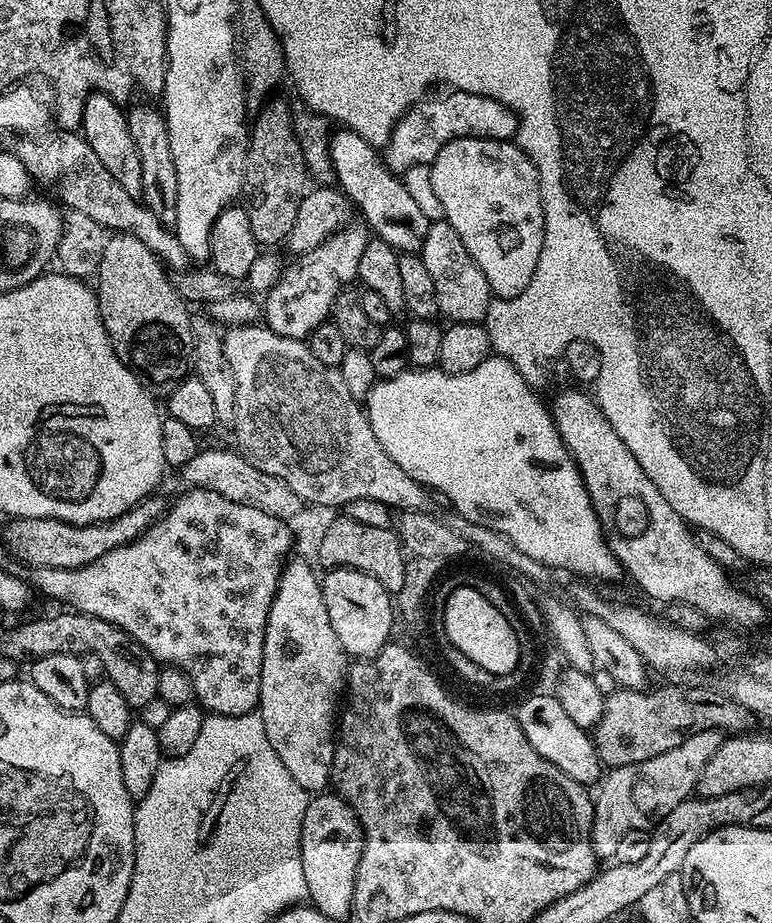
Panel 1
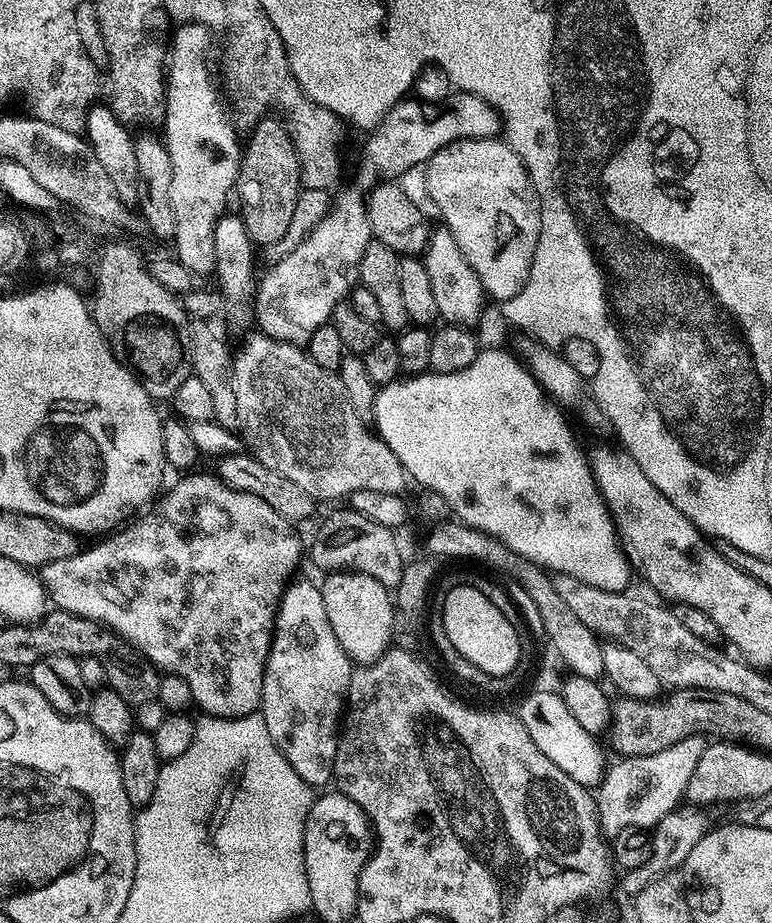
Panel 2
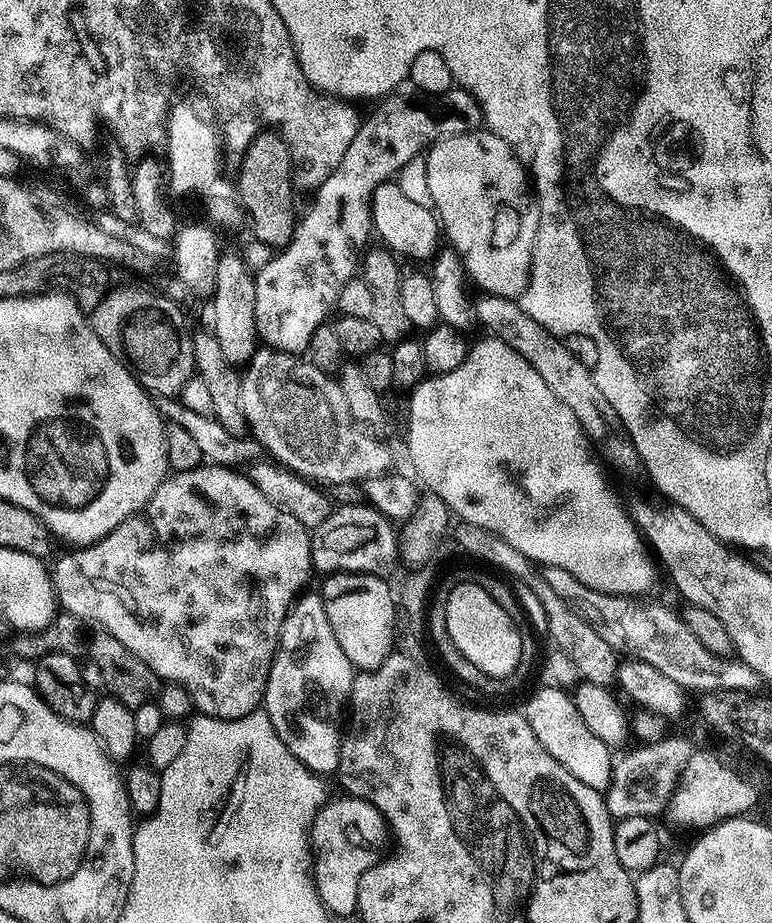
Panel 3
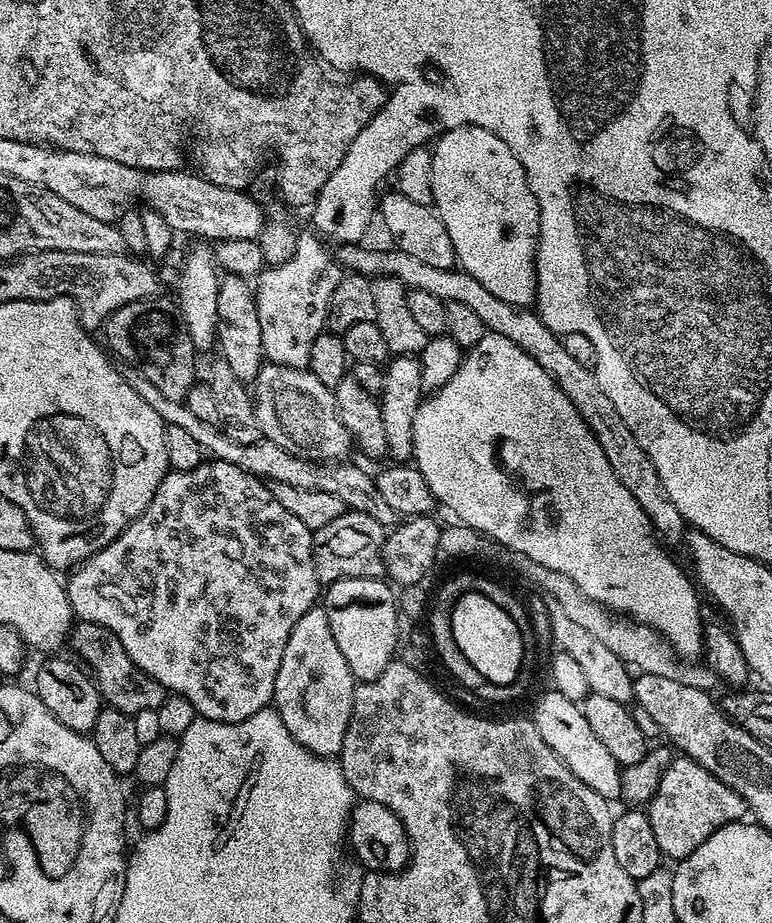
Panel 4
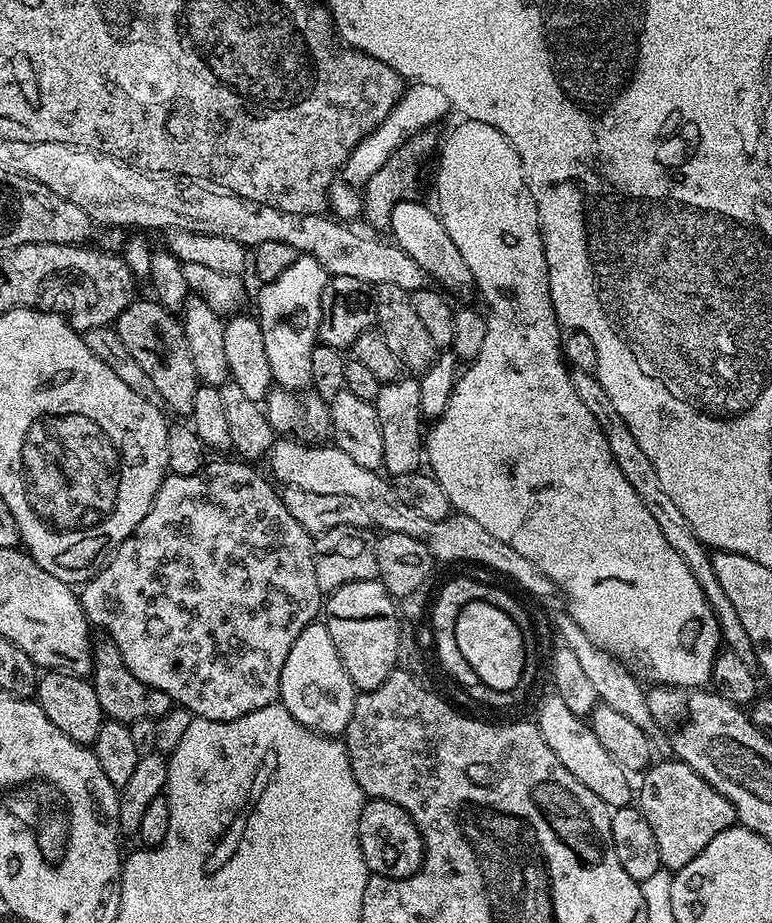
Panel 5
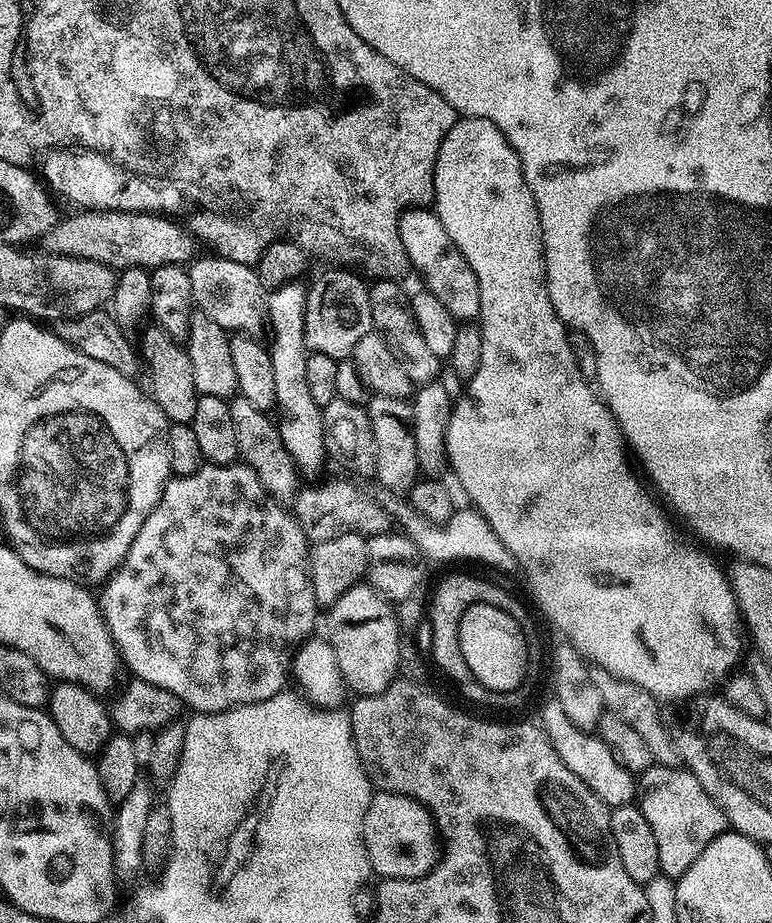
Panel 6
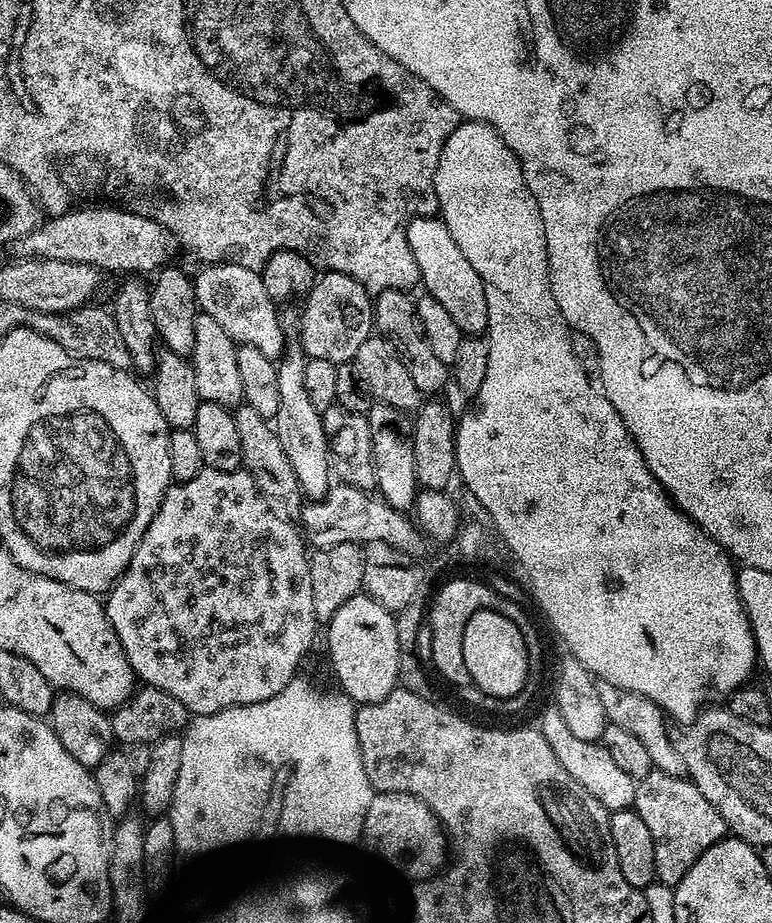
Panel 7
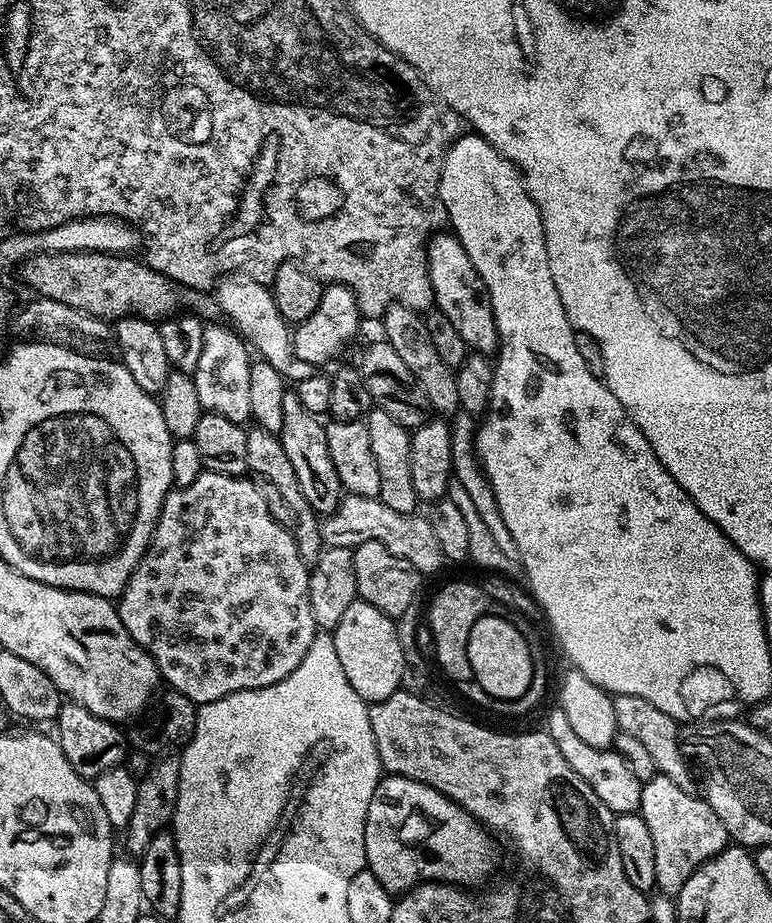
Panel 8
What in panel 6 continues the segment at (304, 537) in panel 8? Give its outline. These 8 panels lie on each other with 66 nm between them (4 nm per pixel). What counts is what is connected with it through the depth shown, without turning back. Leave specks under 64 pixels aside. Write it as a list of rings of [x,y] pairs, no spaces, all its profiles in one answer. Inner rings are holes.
[[[238,394],[228,400],[228,405],[230,418],[234,418],[238,430],[239,459],[250,470],[254,470],[258,482],[262,482],[264,489],[275,500],[279,500],[285,506],[291,505],[298,491],[298,483],[296,484],[298,470],[282,442],[279,423],[269,413],[258,410],[258,406],[253,406],[250,401]]]

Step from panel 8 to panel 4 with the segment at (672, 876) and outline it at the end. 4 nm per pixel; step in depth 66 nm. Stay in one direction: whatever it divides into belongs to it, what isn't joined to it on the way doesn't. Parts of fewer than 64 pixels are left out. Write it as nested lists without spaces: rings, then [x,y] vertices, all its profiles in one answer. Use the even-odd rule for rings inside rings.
[[[680,754],[662,773],[655,794],[646,804],[646,811],[650,818],[650,826],[654,826],[654,838],[658,838],[661,853],[667,859],[669,856],[672,862],[679,862],[694,854],[694,850],[698,850],[698,846],[702,846],[702,842],[706,842],[706,838],[710,838],[710,834],[714,834],[719,828],[743,821],[746,816],[746,805],[737,792],[726,786],[726,782],[714,778],[710,770],[706,770],[690,757]]]

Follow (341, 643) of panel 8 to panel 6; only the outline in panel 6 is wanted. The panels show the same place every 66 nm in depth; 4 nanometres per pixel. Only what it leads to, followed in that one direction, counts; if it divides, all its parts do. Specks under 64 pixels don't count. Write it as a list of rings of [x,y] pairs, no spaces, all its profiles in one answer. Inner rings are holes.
[[[361,582],[346,590],[338,602],[334,602],[327,609],[328,612],[328,633],[326,639],[332,645],[334,658],[338,658],[338,670],[342,674],[345,685],[349,689],[353,688],[356,696],[373,696],[382,694],[386,686],[392,684],[392,679],[396,676],[399,668],[400,650],[396,643],[398,638],[397,609],[383,596],[379,596],[372,588],[371,584]]]

